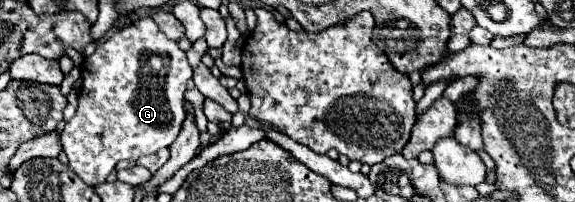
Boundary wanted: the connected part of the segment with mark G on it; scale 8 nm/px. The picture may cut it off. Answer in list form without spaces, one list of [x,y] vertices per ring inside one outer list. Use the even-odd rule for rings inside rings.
[[[139,16],[121,30],[115,30],[109,38],[99,40],[95,52],[81,66],[81,76],[83,86],[77,114],[65,124],[61,132],[61,146],[69,158],[69,168],[85,184],[97,186],[105,182],[119,160],[139,160],[141,156],[155,154],[159,148],[175,142],[185,120],[183,94],[187,90],[187,80],[193,76],[193,68],[177,42],[169,40],[151,20],[151,16]]]

